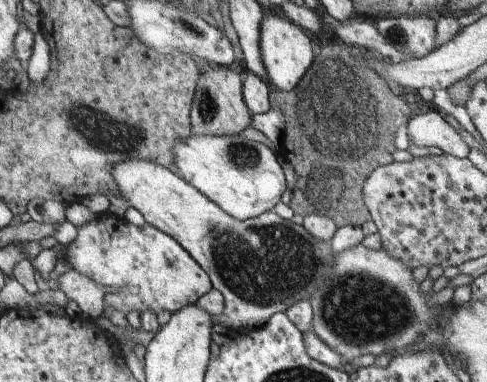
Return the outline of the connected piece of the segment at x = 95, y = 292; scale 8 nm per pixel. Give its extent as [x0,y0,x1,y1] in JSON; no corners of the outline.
[58,270,115,319]

